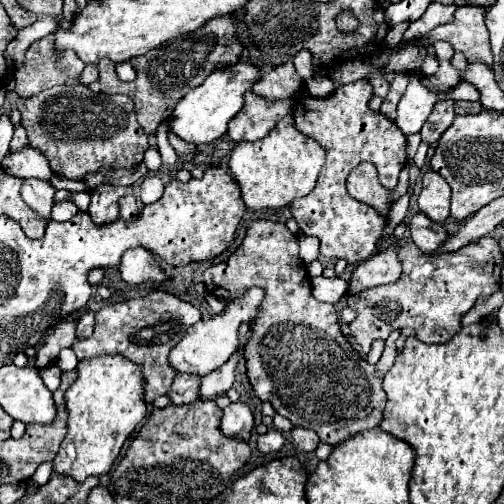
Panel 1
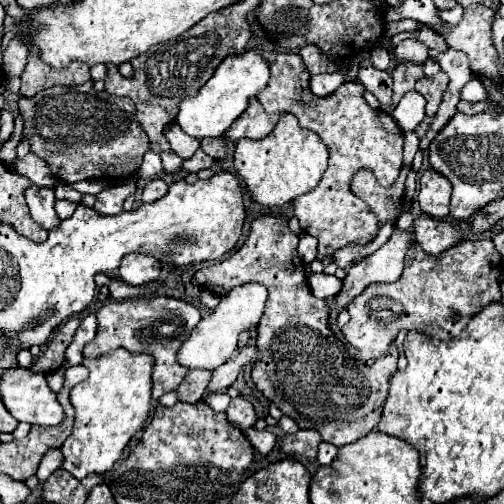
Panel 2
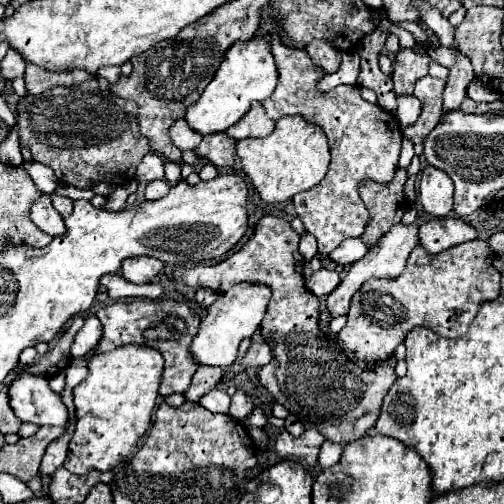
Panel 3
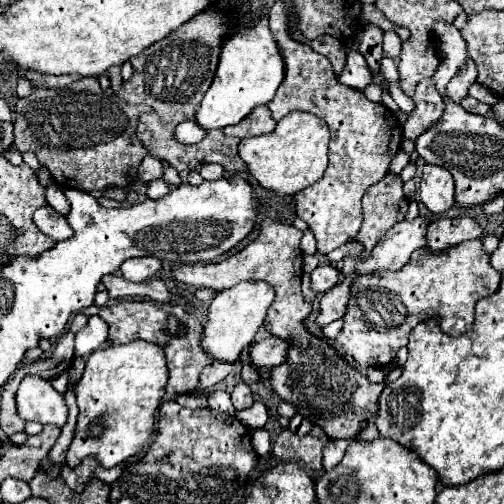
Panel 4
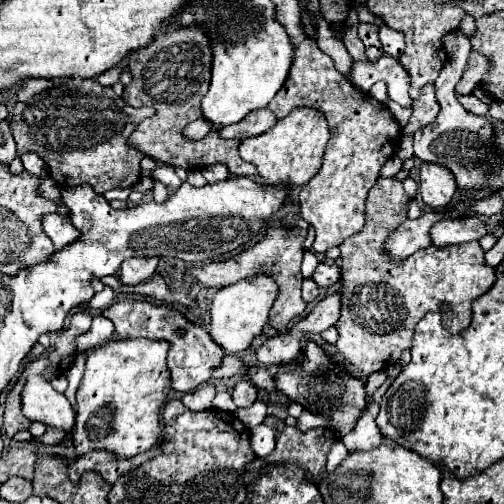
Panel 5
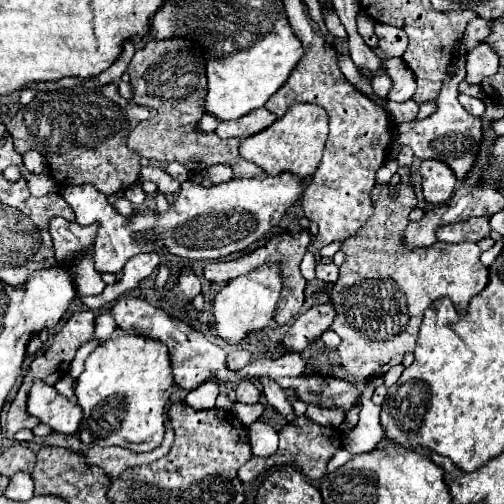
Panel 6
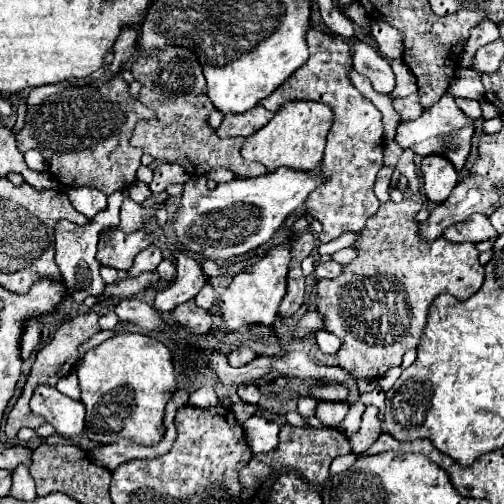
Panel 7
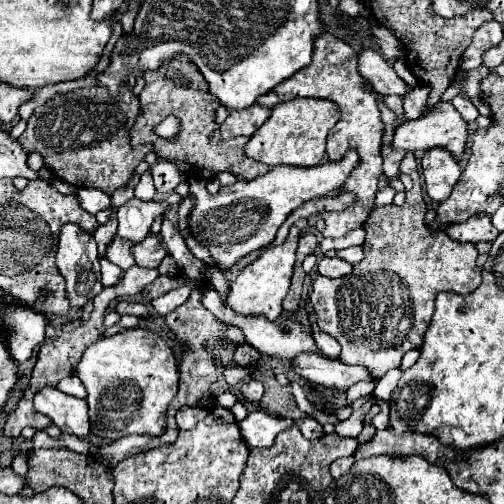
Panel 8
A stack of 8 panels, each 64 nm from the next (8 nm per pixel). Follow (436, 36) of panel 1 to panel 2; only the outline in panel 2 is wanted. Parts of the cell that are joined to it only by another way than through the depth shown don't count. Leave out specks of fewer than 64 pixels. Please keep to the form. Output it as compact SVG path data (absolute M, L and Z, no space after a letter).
M466 6L460 24L442 24L436 34L444 36L450 48L464 52L474 72L500 82L496 48L492 44L492 16L494 10L488 6Z

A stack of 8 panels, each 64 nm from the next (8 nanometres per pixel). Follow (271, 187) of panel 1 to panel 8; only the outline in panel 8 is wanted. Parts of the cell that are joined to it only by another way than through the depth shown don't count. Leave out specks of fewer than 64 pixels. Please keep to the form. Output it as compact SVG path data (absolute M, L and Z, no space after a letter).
M290 100L272 108L270 120L246 142L244 154L262 164L278 166L318 166L326 154L328 130L338 122L340 110L330 100Z

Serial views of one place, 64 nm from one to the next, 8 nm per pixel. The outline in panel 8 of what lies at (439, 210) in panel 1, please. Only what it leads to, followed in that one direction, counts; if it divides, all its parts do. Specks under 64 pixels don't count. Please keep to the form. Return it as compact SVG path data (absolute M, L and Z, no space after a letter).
M432 148L424 152L420 164L424 174L426 194L434 202L446 200L462 174L460 164L450 156L450 152L444 152L440 148Z

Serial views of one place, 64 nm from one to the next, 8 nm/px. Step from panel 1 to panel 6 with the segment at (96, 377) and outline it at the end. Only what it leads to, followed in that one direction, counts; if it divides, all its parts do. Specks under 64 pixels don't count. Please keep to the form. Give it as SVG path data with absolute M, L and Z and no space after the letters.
M120 334L102 342L86 360L86 370L76 384L76 400L82 408L78 430L86 446L122 446L132 452L148 452L164 438L164 412L172 394L172 368L166 344Z

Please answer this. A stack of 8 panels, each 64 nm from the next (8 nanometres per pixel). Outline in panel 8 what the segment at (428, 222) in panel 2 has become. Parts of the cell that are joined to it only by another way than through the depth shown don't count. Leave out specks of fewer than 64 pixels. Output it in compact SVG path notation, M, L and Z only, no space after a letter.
M476 214L472 218L468 218L466 222L448 226L444 232L452 240L456 240L456 242L472 242L472 244L478 244L478 242L494 242L496 236L500 234L492 226L488 214Z

